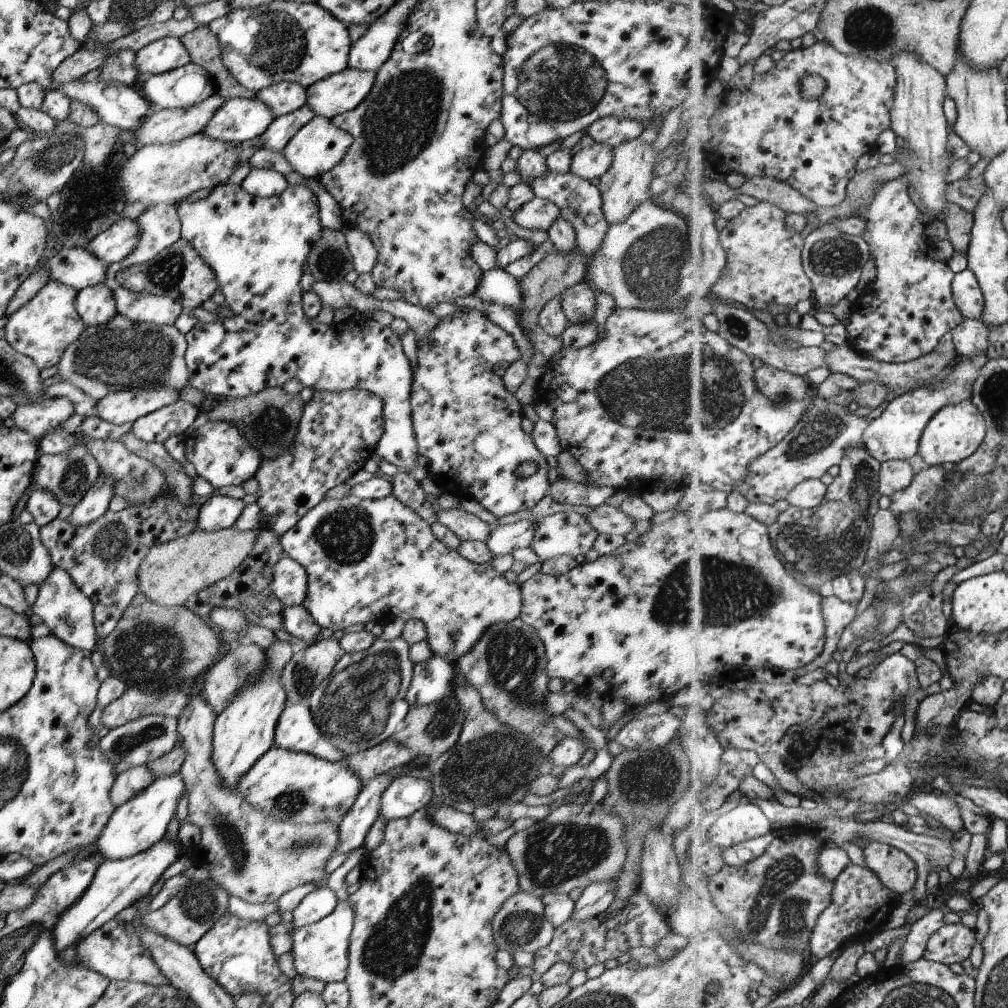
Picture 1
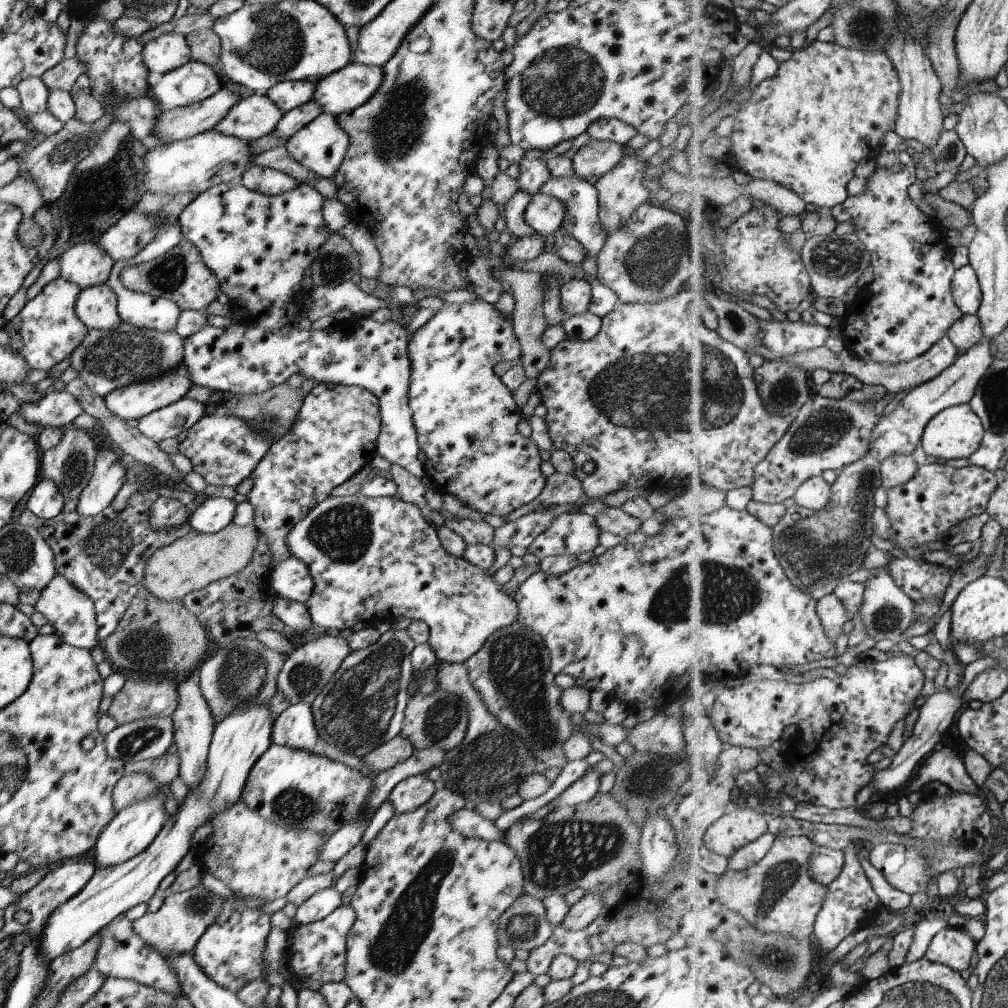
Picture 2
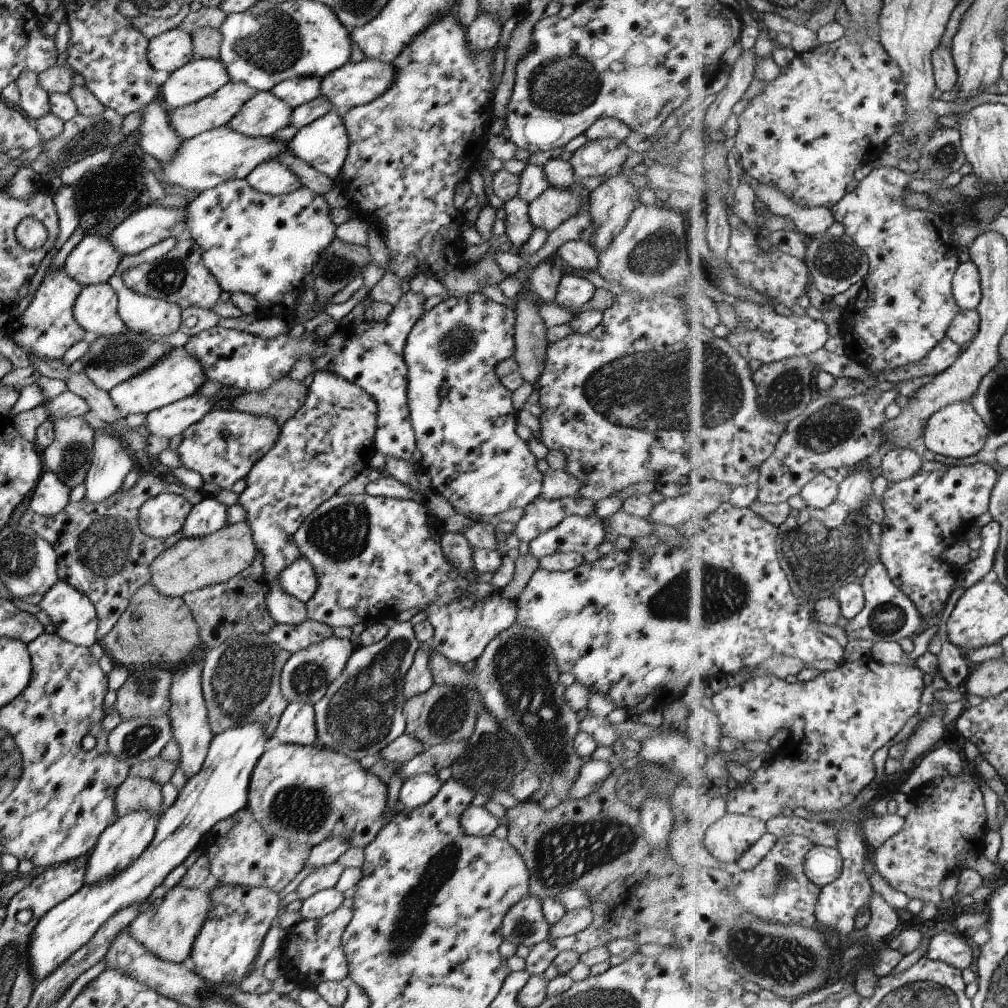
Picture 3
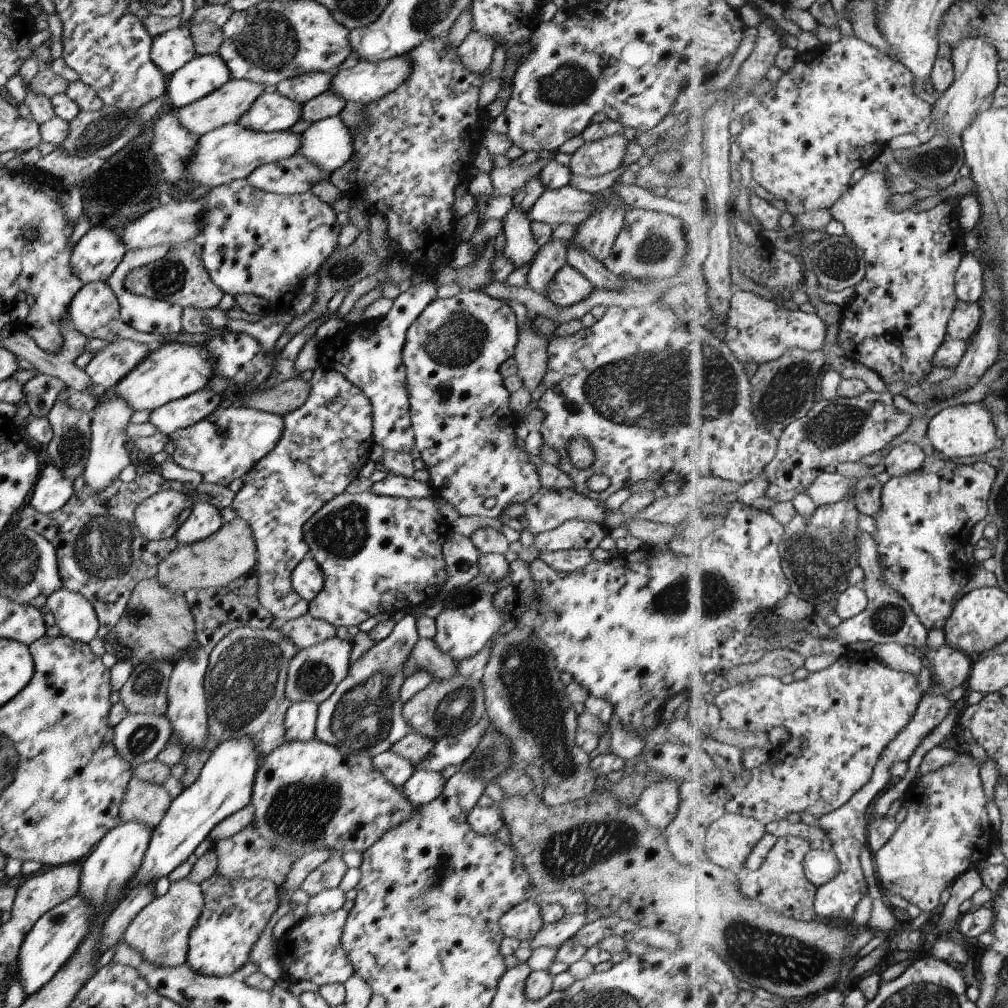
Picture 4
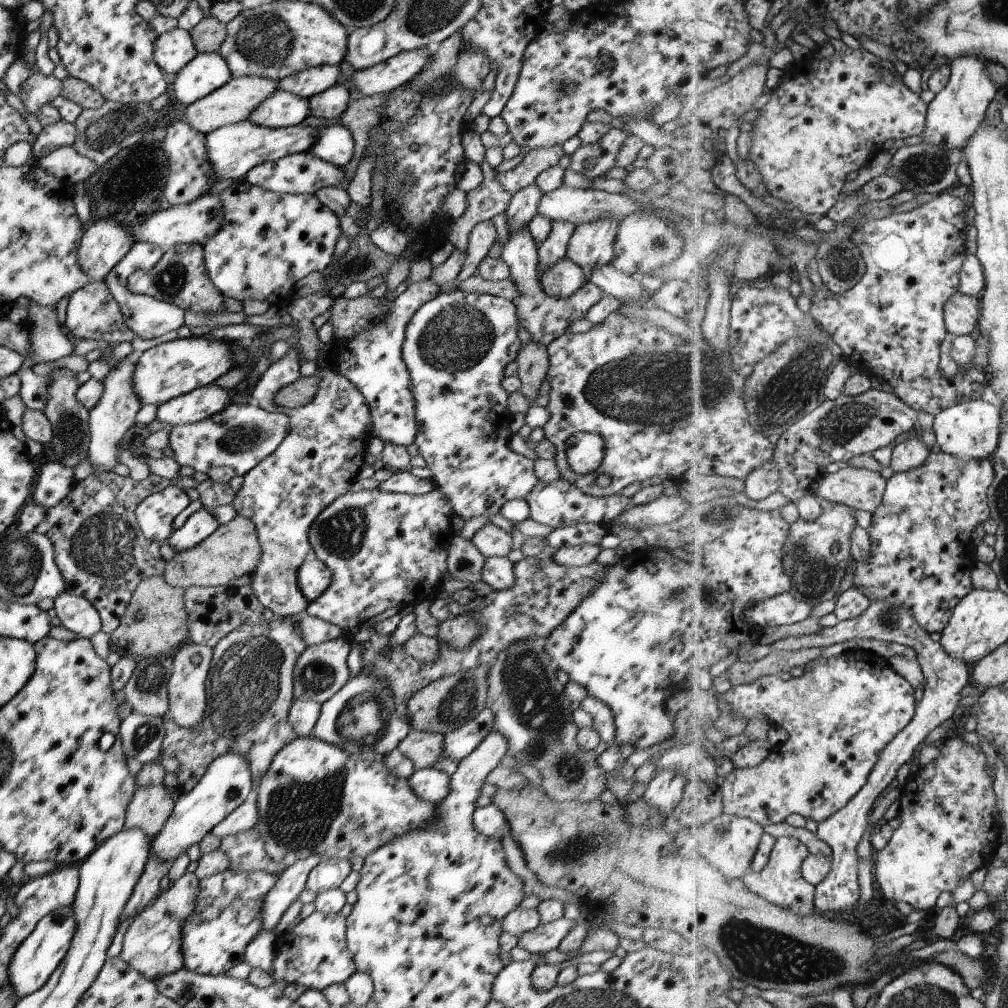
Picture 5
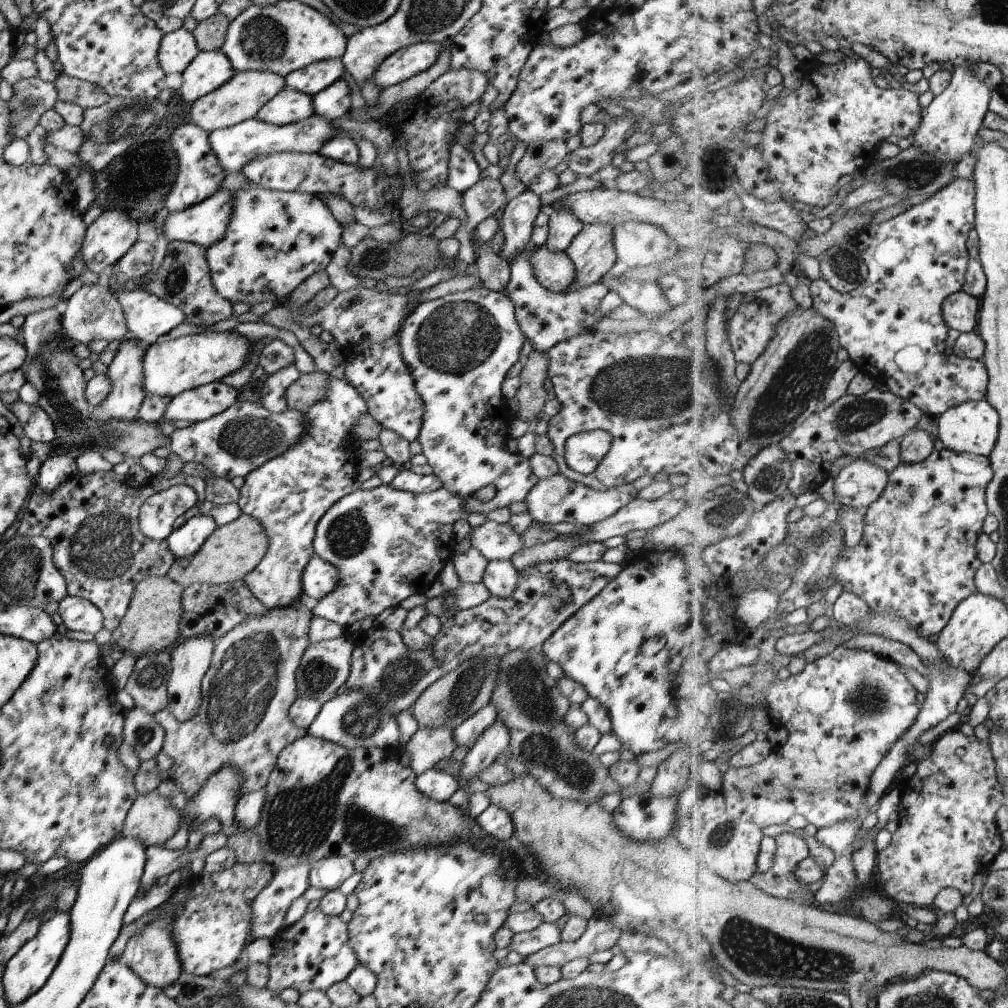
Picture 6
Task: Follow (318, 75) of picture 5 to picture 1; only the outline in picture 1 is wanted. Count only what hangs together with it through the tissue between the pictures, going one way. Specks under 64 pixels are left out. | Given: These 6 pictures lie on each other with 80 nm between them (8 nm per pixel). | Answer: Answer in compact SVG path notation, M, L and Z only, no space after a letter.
M279 81L261 88L255 97L278 117L306 104L306 87L294 82Z

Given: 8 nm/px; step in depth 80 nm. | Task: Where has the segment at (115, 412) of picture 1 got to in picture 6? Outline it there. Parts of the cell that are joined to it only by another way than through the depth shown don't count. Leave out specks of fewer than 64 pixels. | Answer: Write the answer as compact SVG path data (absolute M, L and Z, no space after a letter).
M209 332L181 336L147 346L141 360L143 392L147 396L173 398L181 392L220 380L249 360L250 341L235 332Z

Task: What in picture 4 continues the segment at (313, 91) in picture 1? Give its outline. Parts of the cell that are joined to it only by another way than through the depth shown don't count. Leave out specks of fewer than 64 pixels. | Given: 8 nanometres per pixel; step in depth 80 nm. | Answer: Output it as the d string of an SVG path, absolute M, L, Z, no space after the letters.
M404 55L379 62L358 61L349 69L335 70L329 90L345 102L370 103L395 90L411 71L411 61Z

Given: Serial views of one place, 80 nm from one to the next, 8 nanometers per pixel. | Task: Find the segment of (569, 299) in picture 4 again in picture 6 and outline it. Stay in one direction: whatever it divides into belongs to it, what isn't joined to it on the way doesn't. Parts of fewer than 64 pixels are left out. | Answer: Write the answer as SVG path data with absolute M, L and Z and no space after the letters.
M545 245L533 246L529 260L535 272L535 280L543 289L563 294L573 284L575 268L564 252L547 250Z

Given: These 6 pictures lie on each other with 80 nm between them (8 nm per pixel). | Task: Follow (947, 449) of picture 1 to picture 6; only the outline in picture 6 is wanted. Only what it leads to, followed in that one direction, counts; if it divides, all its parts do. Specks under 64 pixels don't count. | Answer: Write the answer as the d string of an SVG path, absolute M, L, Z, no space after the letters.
M986 400L968 401L951 408L936 420L937 437L947 449L967 456L990 456L998 445L1000 434L1000 415Z

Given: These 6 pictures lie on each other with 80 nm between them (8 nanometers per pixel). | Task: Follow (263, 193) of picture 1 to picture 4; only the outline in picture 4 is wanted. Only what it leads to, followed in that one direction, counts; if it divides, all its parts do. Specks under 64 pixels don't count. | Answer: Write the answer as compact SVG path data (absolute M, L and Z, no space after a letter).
M301 153L265 163L254 168L245 180L259 190L278 195L304 193L319 181L328 180L330 172L306 160Z

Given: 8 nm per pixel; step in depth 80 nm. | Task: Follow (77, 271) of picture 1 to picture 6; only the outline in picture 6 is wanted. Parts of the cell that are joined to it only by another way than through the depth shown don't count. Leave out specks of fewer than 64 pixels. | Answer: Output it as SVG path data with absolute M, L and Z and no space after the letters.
M105 210L92 224L86 226L80 247L81 260L85 268L98 275L105 266L113 266L136 241L136 222L121 210Z

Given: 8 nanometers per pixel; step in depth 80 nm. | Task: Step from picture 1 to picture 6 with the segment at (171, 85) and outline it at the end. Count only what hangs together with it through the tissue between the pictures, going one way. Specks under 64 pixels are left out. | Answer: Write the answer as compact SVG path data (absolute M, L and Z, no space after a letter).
M199 51L180 73L181 86L177 94L185 102L193 103L228 82L235 74L225 54L217 51Z

